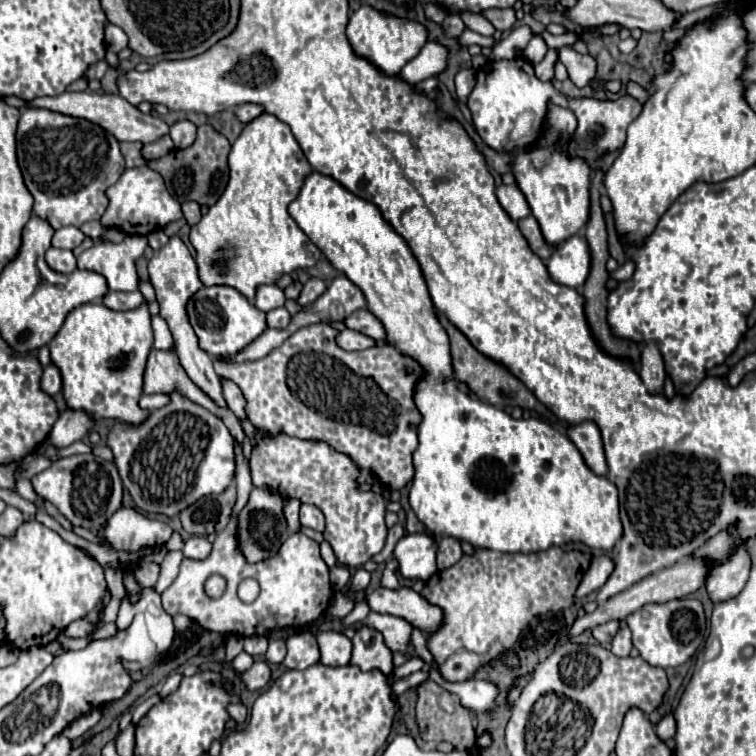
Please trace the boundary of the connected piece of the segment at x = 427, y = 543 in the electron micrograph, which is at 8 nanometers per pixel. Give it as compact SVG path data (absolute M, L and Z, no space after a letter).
M405 534L393 550L399 574L407 580L423 580L423 582L437 572L435 554L437 542L433 542L433 538L425 534Z

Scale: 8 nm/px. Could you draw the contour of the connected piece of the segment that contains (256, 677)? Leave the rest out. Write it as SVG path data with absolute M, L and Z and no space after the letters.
M259 660L255 662L243 676L243 682L249 690L259 690L259 688L265 688L271 680L271 668L265 660Z

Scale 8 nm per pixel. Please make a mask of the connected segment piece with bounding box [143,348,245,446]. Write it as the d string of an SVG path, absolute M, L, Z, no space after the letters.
M152 348L149 360L145 367L145 384L143 384L143 394L157 394L157 392L169 392L169 390L181 390L189 400L209 408L213 414L221 416L229 432L237 438L237 442L243 446L245 442L245 432L241 428L239 418L229 410L217 406L179 366L175 350L156 350Z

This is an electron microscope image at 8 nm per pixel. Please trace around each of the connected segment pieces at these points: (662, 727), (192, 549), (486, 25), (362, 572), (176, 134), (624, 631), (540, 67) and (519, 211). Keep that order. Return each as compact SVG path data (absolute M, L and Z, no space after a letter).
M667 714L665 718L661 718L661 722L657 724L657 736L663 740L663 742L667 742L667 740L671 740L673 738L673 730L677 730L677 726L673 726L673 714Z
M201 536L189 538L183 546L183 554L187 558L193 558L193 560L203 560L209 556L209 552L211 552L211 542L207 538L201 538Z
M463 12L463 14L461 14L461 18L463 18L465 26L467 26L467 22L473 22L473 30L475 30L475 32L479 32L479 34L483 34L483 36L493 36L493 32L495 32L493 24L491 24L485 16L481 16L481 14Z
M359 568L359 570L355 572L355 576L353 576L353 584L351 584L351 590L353 590L353 592L365 590L365 588L367 588L367 584L369 584L369 580L371 580L369 572L367 572L365 568Z
M179 120L169 126L169 136L175 146L189 146L189 142L193 142L193 138L197 136L197 128L189 120Z
M621 622L621 630L617 632L617 636L613 638L613 648L611 648L611 652L615 654L615 656L619 656L619 658L625 658L625 656L629 656L629 652L631 652L631 630L627 628L627 624L625 622Z
M549 48L547 54L545 54L545 58L543 58L539 64L535 64L535 74L537 74L537 78L541 78L541 80L553 80L555 62L557 62L557 60L559 60L557 50Z
M501 184L497 188L497 198L499 198L503 210L509 214L509 218L515 220L515 222L521 220L521 218L527 218L531 214L531 208L529 208L529 204L527 204L521 188L515 186L515 184L513 186Z

